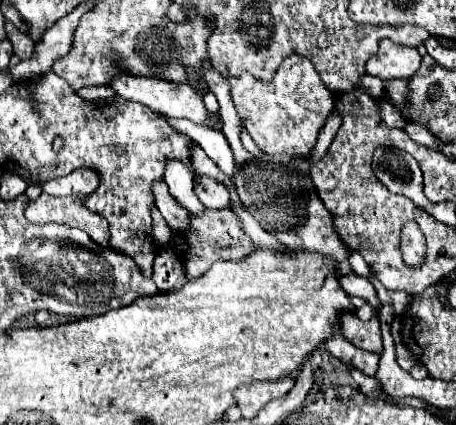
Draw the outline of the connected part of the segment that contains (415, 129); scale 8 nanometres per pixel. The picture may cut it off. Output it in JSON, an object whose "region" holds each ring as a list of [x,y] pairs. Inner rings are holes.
{"region":[[[406,122],[404,132],[406,132],[406,134],[410,134],[410,138],[412,138],[414,142],[418,142],[418,144],[433,150],[440,151],[438,143],[435,143],[435,136],[432,135],[432,132],[429,132],[424,126],[416,126],[416,122]]]}

